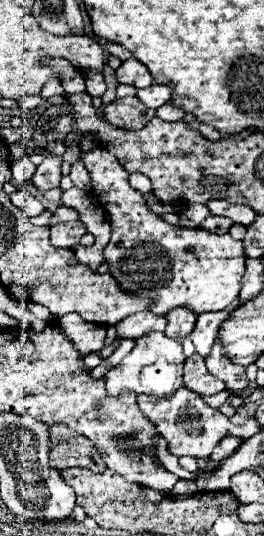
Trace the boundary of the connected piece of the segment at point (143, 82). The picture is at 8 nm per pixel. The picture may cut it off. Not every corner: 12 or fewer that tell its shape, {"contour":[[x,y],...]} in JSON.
{"contour":[[136,58],[116,70],[120,84],[148,88],[152,74]]}

